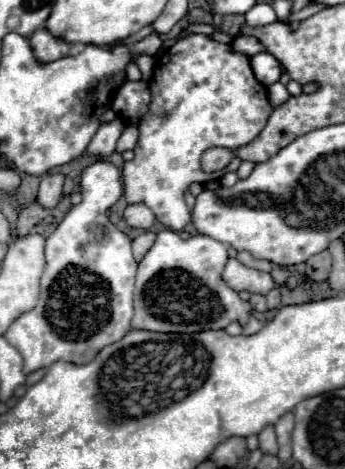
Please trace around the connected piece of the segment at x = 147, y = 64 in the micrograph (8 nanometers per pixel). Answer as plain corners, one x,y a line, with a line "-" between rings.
139,56
139,58
135,60
135,64
139,66
139,70
141,70
143,78
151,78
151,72
153,72
153,64
155,64
155,60
153,60
151,56

